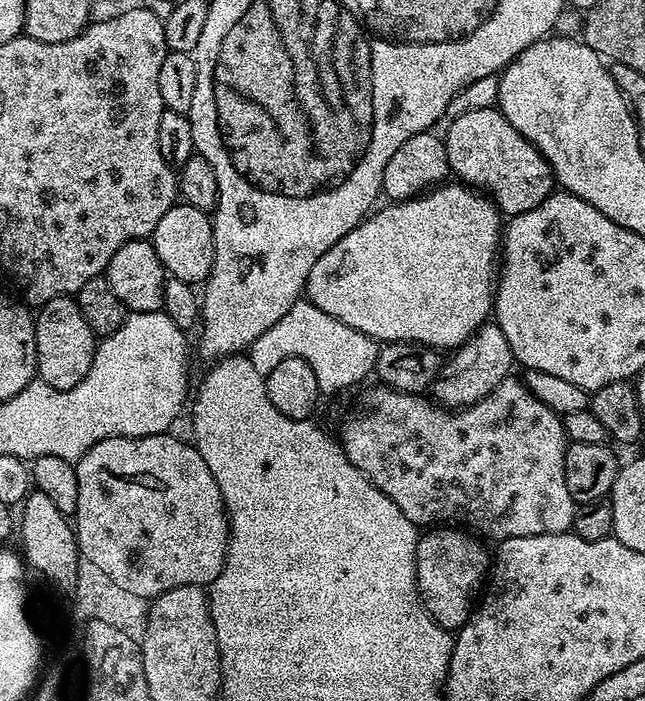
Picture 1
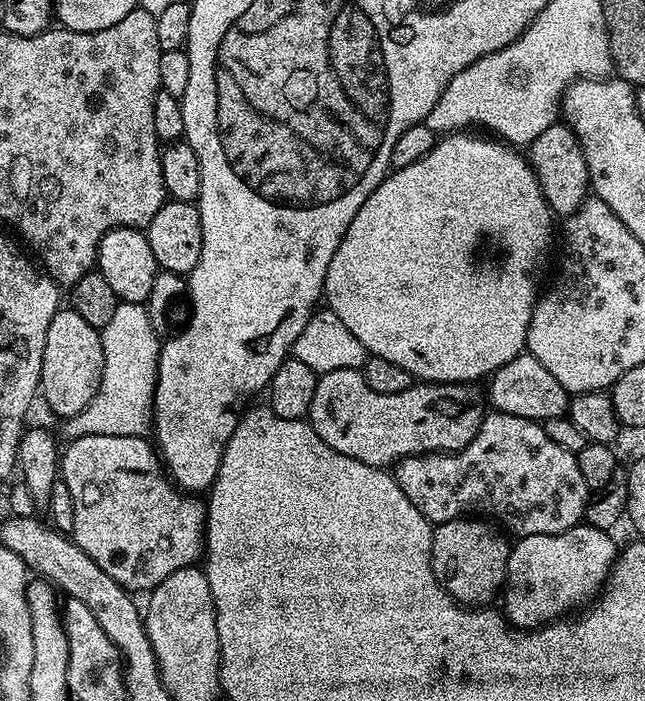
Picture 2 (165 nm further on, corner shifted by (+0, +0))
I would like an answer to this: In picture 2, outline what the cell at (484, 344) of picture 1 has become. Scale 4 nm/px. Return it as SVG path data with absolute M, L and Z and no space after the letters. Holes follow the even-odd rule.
M358 368L330 370L317 379L314 386L314 402L310 402L306 420L313 430L338 454L358 458L375 468L395 466L407 456L427 456L429 452L461 452L478 434L478 426L486 415L486 400L475 383L429 384L413 382L398 394L378 394L370 390L363 371Z

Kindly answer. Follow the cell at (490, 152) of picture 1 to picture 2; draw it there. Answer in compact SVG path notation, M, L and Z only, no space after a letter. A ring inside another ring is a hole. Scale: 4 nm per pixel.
M563 122L551 124L532 144L527 145L526 159L531 164L538 182L542 186L542 194L546 202L552 207L553 213L566 218L582 206L582 202L590 195L588 183L588 163L584 157L582 146L571 128Z

